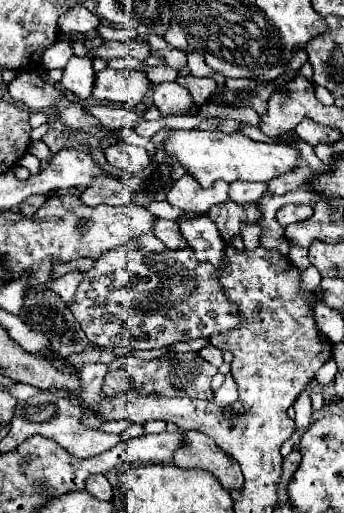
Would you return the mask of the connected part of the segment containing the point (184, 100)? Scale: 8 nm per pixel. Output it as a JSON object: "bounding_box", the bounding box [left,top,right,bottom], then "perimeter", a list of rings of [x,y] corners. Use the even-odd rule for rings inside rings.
{"bounding_box":[151,81,197,116],"perimeter":[[[175,81],[151,84],[151,90],[153,90],[155,106],[163,112],[163,116],[177,114],[179,110],[197,108],[191,100],[191,94]]]}

